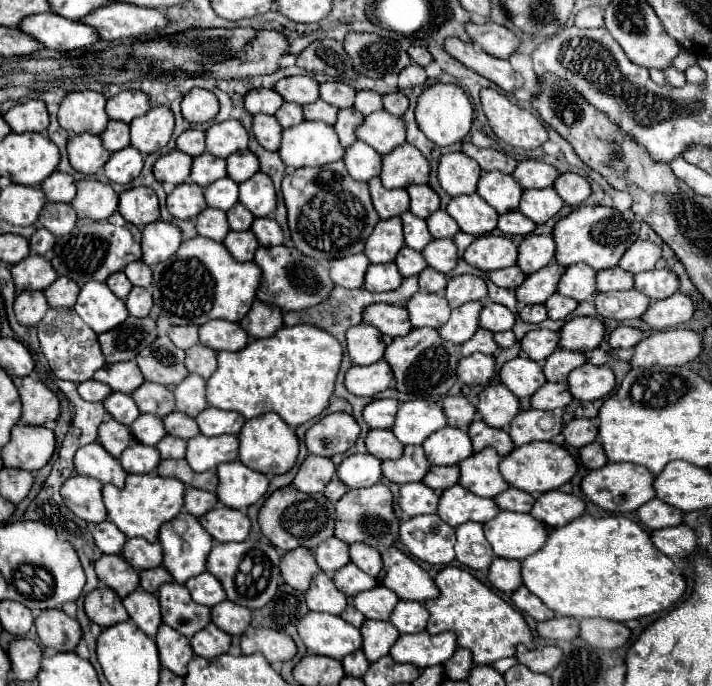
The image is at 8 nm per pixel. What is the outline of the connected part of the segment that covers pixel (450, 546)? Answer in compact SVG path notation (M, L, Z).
M436 514L414 516L402 522L400 540L422 562L446 566L454 560L454 528Z

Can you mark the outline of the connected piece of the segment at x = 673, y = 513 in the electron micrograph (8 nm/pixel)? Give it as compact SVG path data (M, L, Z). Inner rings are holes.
M654 498L646 502L646 506L638 508L638 518L646 528L658 530L658 528L668 528L668 526L678 526L684 518L684 512Z

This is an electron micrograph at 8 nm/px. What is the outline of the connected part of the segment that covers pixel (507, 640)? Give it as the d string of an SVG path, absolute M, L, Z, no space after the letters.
M448 566L436 576L434 582L440 588L440 596L424 602L430 612L426 628L430 634L438 634L444 630L456 632L458 646L468 648L476 664L492 664L500 658L514 656L518 644L534 648L532 632L524 616L514 606L504 602L498 594L494 594L488 586L484 586L480 580L476 580L470 572L456 566Z

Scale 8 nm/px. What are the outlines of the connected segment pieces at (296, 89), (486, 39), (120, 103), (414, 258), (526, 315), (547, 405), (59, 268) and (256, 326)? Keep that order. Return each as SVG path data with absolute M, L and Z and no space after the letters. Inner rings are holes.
M290 76L290 78L282 78L276 84L276 90L286 102L310 104L320 98L318 86L320 84L312 76Z
M466 22L466 32L474 44L478 44L484 52L496 56L496 58L508 58L510 54L516 52L520 40L518 36L508 30L506 26L500 26L496 22L486 22L486 24L472 24Z
M124 90L108 100L106 112L110 120L120 120L130 124L134 118L144 116L150 110L150 100L140 90Z
M404 246L396 256L396 266L398 266L400 274L404 278L408 278L408 276L418 276L428 264L426 264L426 260L424 260L424 256L420 252Z
M528 304L528 306L522 306L520 308L520 318L524 322L532 322L532 324L538 324L542 320L546 320L546 306L544 304Z
M546 382L534 396L532 396L532 408L538 410L556 410L556 408L566 408L574 396L568 390L568 384L556 384L556 382Z
M118 212L114 214L114 218L116 218L116 226L108 224L108 222L78 220L76 228L70 234L60 236L54 244L54 258L52 258L56 272L60 276L68 276L74 282L78 282L80 286L84 286L90 280L104 282L110 274L124 270L126 264L130 264L132 260L140 260L142 258L142 252L140 252L142 232L140 232L140 228L126 222Z
M254 300L250 312L242 318L240 326L252 338L270 338L282 328L282 310L278 306L268 306L260 300Z

